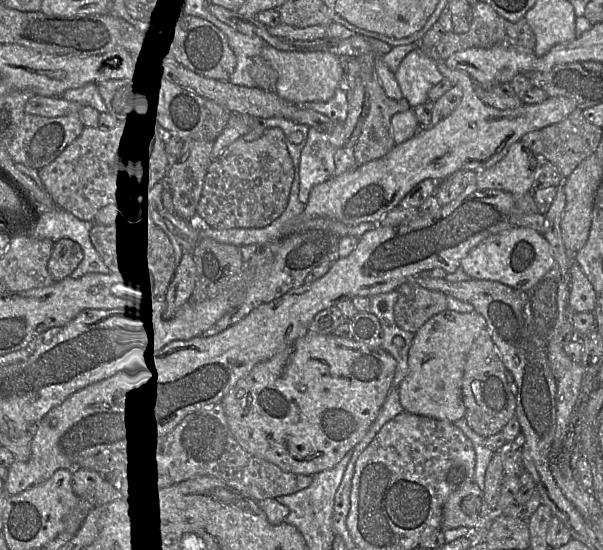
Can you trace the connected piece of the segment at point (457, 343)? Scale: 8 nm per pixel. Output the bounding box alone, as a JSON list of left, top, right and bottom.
[399,309,485,423]

